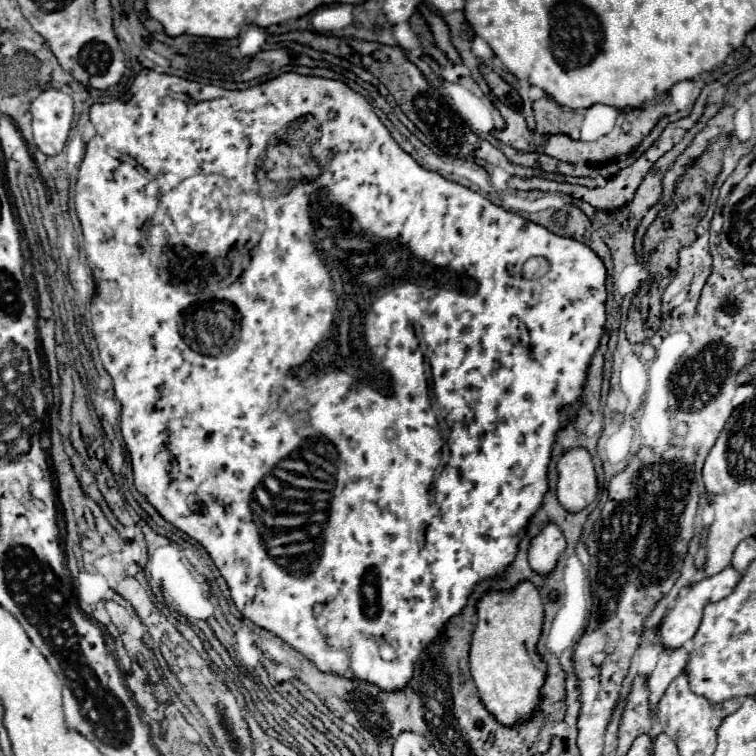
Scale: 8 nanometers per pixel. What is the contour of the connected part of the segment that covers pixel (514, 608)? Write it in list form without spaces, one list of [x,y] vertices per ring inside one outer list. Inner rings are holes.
[[[520,581],[508,593],[488,591],[476,603],[478,623],[470,643],[470,673],[486,709],[504,725],[528,719],[540,703],[540,687],[546,677],[546,665],[536,653],[540,639],[544,607],[540,593],[530,581]]]

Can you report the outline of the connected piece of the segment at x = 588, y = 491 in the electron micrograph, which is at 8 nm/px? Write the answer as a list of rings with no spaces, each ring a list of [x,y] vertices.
[[[584,447],[564,451],[556,463],[556,471],[556,495],[568,511],[580,511],[594,501],[598,483],[592,457]]]

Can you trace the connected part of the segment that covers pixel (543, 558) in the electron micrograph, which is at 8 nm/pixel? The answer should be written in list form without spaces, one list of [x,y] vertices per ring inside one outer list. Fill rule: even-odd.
[[[548,521],[542,527],[542,531],[530,541],[528,547],[530,567],[540,575],[550,573],[556,567],[556,561],[564,549],[566,549],[566,541],[560,527],[554,521]]]

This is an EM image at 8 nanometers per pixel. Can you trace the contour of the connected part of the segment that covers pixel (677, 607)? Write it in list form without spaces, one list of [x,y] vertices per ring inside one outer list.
[[[726,567],[724,571],[708,577],[708,579],[702,579],[698,581],[696,585],[692,585],[690,589],[682,591],[680,597],[676,599],[674,607],[668,609],[668,613],[664,615],[662,623],[660,623],[660,629],[658,629],[658,637],[660,637],[660,645],[664,649],[678,649],[682,647],[686,641],[690,641],[694,637],[694,633],[698,631],[700,627],[700,621],[702,621],[702,613],[704,613],[704,607],[706,603],[712,603],[712,601],[720,601],[724,599],[726,595],[730,595],[736,587],[736,583],[740,581],[740,573],[732,567]]]

